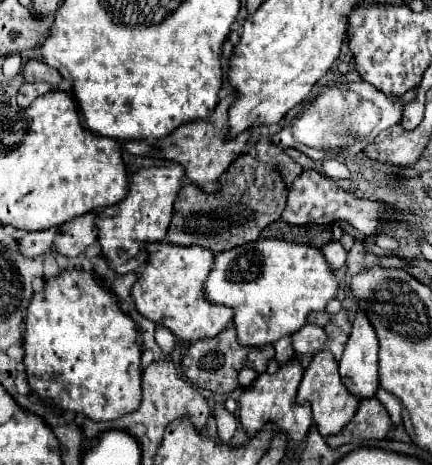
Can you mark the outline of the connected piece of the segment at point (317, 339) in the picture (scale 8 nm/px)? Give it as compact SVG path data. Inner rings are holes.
M303 325L297 333L293 333L293 349L297 355L313 355L317 351L321 351L327 343L327 335L321 327L317 325Z

